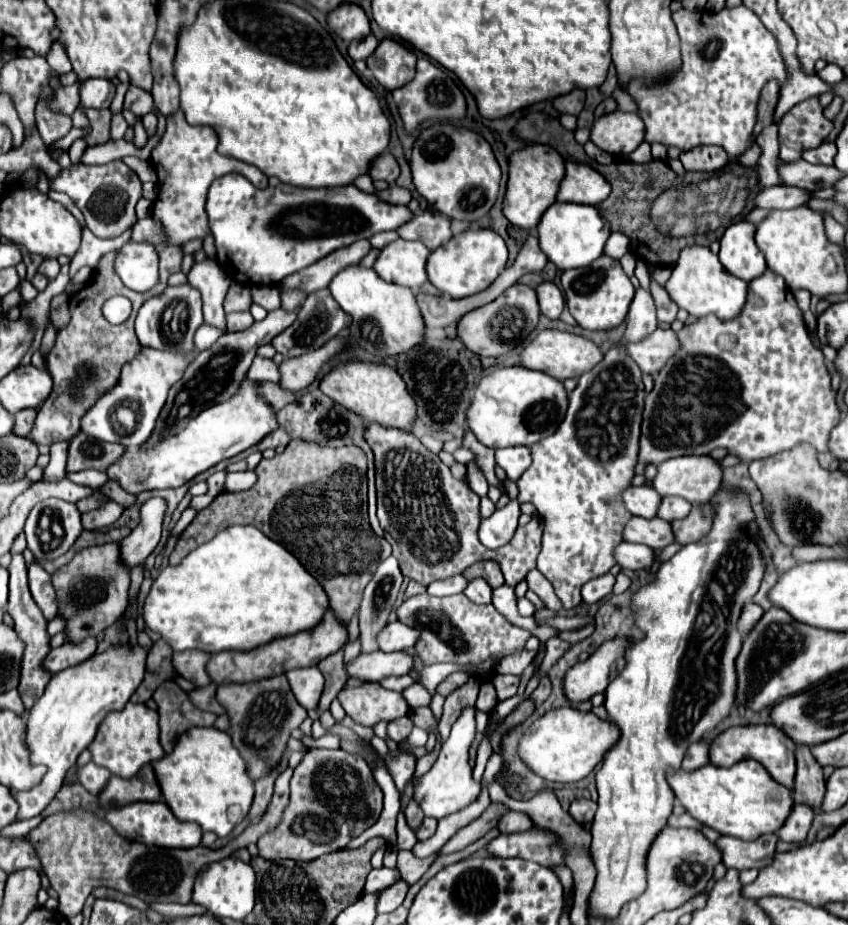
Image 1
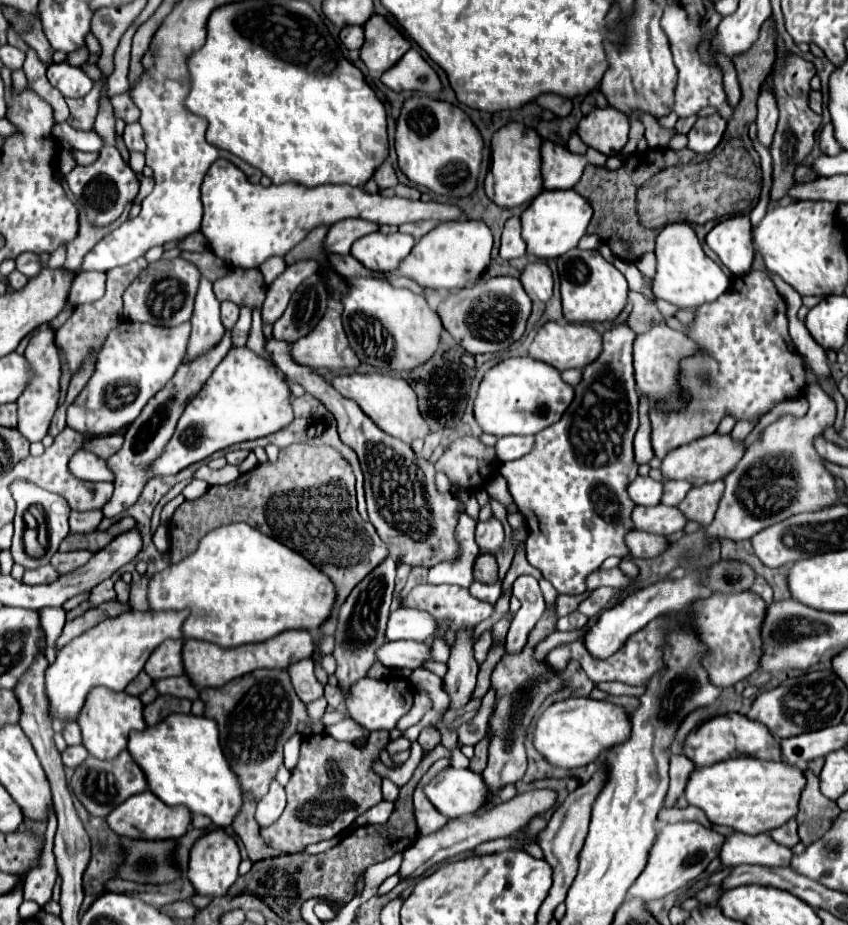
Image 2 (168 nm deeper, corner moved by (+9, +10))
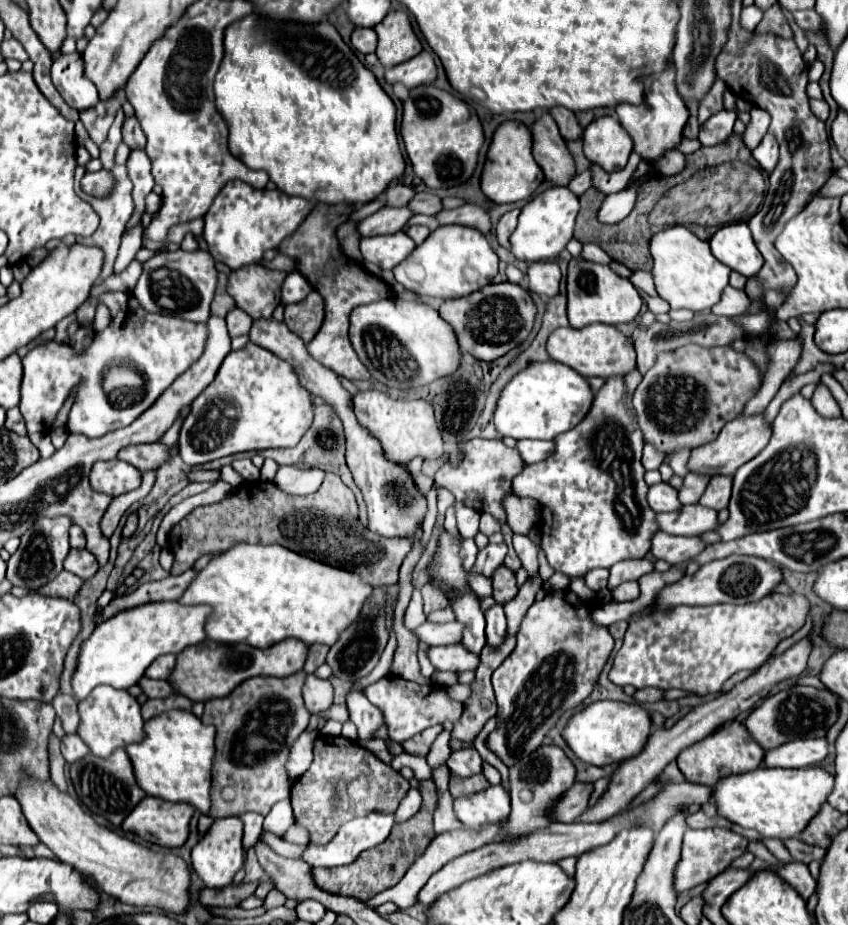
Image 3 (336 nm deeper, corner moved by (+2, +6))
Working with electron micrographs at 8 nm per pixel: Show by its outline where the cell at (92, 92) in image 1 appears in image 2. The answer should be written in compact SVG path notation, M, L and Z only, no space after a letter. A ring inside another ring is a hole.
M52 63L48 67L48 81L64 97L84 97L94 87L94 81L84 73L82 67L72 67L66 63Z

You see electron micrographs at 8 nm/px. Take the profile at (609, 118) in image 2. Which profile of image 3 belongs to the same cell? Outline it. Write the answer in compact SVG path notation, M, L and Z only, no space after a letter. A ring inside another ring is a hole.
M599 117L583 131L585 157L603 167L607 173L619 171L627 165L633 141L613 117Z

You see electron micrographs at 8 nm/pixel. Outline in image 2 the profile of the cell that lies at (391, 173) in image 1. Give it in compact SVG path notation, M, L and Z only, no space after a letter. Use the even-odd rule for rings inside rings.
M384 161L378 171L374 173L374 181L378 183L378 187L394 187L398 183L396 179L396 173L394 173L394 167L390 161Z

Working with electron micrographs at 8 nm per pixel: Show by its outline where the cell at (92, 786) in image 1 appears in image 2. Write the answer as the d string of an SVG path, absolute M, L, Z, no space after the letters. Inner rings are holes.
M82 745L66 747L66 751L62 753L62 763L64 763L66 767L70 767L70 769L76 769L78 765L82 765L82 763L86 761L86 757L88 757L86 747L82 747Z

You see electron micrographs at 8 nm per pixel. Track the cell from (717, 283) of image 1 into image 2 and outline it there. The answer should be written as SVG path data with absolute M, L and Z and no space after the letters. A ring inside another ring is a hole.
M674 223L662 229L662 233L656 237L656 259L658 269L654 275L652 291L656 297L680 309L696 309L702 303L710 303L718 295L722 295L722 291L726 291L726 287L730 285L730 279L726 277L722 267L710 257L706 257L700 239L696 237L694 229L686 223Z

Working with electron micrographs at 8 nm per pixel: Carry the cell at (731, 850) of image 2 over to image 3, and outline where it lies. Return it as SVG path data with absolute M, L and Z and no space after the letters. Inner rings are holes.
M791 861L791 863L785 863L785 867L781 867L781 869L777 869L777 867L771 867L771 869L777 871L803 897L803 901L809 901L809 897L813 895L815 887L817 887L817 881L811 877L805 863Z

